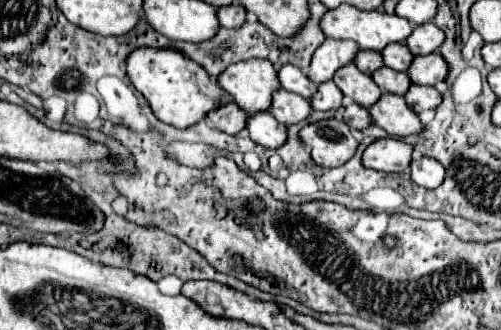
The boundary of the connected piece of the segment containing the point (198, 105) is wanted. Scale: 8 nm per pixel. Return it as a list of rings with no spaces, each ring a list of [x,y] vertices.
[[[134,48],[126,58],[126,74],[132,86],[150,102],[152,112],[162,122],[176,128],[186,128],[204,118],[210,110],[232,100],[230,94],[226,94],[218,84],[208,78],[208,72],[202,66],[170,48]]]

